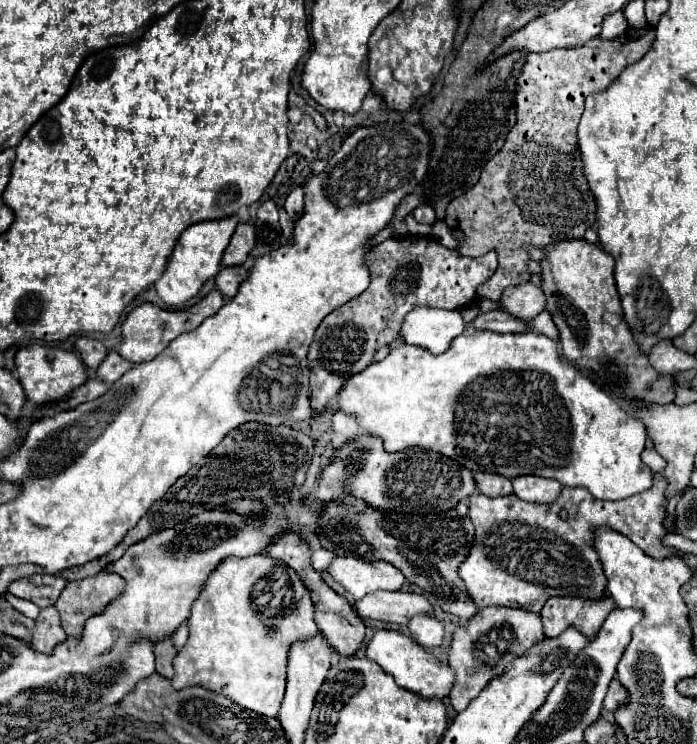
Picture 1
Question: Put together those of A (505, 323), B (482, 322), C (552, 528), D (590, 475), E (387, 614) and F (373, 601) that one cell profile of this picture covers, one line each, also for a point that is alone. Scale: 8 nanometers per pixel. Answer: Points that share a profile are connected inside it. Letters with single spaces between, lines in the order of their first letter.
A B
C
D
E F

